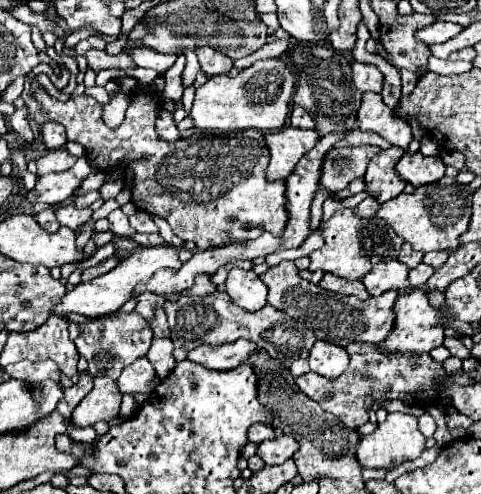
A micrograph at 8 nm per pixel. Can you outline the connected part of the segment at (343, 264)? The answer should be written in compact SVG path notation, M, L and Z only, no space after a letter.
M354 208L336 210L332 218L326 222L322 220L318 228L324 246L310 254L310 270L322 270L350 280L360 280L382 260L396 260L404 242L390 226L382 226L380 218L360 218L354 214Z

